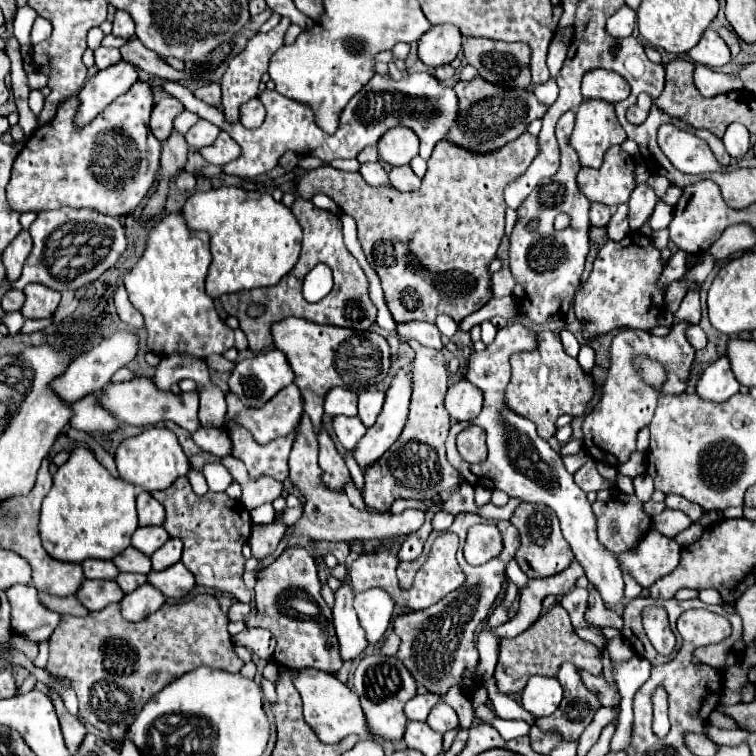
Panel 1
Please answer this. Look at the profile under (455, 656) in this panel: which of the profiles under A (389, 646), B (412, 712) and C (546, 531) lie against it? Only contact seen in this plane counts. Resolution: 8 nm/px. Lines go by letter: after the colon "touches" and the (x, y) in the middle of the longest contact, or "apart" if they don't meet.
A: touches (399, 639)
B: touches (435, 693)
C: touches (519, 533)

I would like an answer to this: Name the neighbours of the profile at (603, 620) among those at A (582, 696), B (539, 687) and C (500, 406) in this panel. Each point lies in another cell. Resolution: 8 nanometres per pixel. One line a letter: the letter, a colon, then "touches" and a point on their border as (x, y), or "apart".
A: apart
B: apart
C: touches (599, 595)

